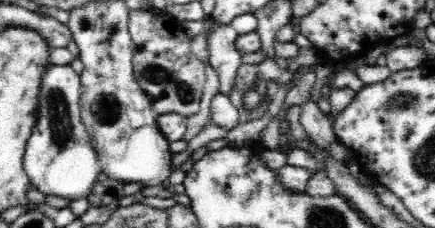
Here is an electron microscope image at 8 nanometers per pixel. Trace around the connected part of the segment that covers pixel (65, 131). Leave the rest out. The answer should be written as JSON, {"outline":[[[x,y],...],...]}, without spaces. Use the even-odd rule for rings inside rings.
{"outline":[[[48,65],[39,87],[38,123],[34,125],[23,157],[23,168],[31,184],[46,196],[56,195],[56,197],[64,197],[69,200],[86,198],[98,176],[103,173],[97,151],[90,140],[90,135],[86,132],[86,127],[82,124],[80,101],[81,79],[72,69],[72,65]]]}

